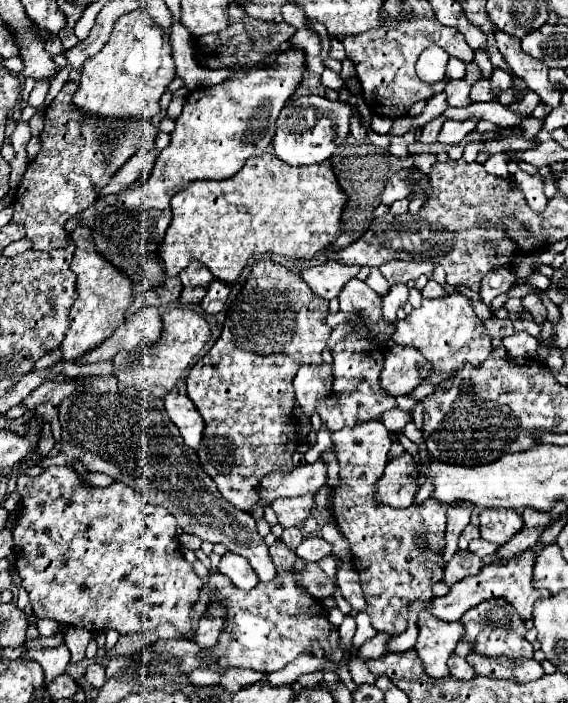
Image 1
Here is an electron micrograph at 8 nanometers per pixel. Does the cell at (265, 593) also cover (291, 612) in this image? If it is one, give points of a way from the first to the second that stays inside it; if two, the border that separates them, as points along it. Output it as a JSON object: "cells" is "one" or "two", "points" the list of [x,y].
{"cells":"one","points":[[293,602]]}

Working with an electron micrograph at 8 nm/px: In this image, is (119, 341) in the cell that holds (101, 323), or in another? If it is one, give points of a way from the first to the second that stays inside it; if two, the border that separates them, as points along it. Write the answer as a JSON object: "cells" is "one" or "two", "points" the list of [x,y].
{"cells":"two","points":[[77,362],[85,353],[100,347],[101,343],[109,339],[126,321],[127,316]]}

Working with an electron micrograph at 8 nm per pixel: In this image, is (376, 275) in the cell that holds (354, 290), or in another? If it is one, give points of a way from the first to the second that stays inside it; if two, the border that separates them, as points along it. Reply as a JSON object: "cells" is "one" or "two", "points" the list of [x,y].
{"cells":"two","points":[[365,281],[365,283],[367,283],[367,285],[371,289],[373,289],[375,293],[378,293],[380,296],[382,296]]}

